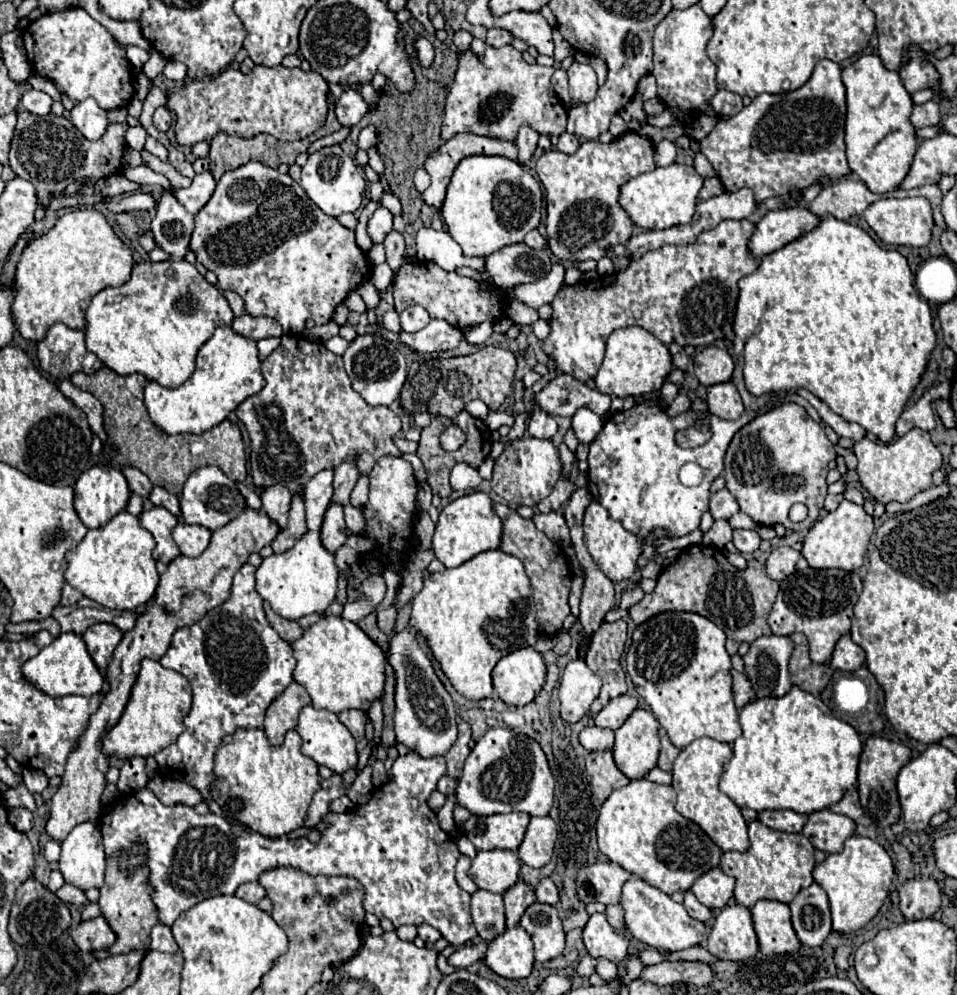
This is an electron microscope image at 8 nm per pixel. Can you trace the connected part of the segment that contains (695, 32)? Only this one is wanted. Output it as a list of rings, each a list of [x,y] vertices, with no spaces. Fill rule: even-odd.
[[[693,4],[685,10],[671,10],[655,30],[653,40],[653,76],[657,78],[659,88],[659,100],[665,104],[667,110],[675,112],[681,110],[685,114],[705,114],[705,116],[717,116],[713,112],[713,106],[709,100],[717,94],[717,80],[715,80],[715,64],[709,60],[705,46],[709,38],[713,36],[711,18],[703,12],[699,4]]]

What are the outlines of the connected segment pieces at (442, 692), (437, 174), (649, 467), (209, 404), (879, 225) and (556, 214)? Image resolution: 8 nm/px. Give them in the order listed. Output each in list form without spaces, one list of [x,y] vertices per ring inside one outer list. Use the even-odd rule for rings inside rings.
[[[397,632],[389,640],[391,666],[395,670],[395,734],[397,742],[405,744],[409,750],[417,752],[423,758],[445,756],[453,742],[457,740],[457,712],[453,700],[441,680],[437,678],[427,654],[419,648],[415,634]]]
[[[471,132],[453,136],[425,162],[425,170],[431,176],[431,186],[423,192],[423,200],[433,208],[441,208],[445,200],[445,188],[451,180],[455,166],[463,158],[475,156],[475,154],[505,156],[505,158],[517,160],[517,144],[513,140],[489,140],[489,136],[473,136]]]
[[[639,398],[637,404],[631,408],[631,410],[621,410],[621,412],[615,412],[605,424],[603,424],[603,430],[597,434],[597,438],[591,442],[591,448],[589,448],[589,456],[587,456],[587,462],[589,462],[589,470],[587,470],[587,478],[589,478],[589,492],[591,496],[603,506],[609,510],[609,514],[613,516],[613,520],[619,520],[631,534],[637,536],[637,540],[641,544],[647,542],[647,536],[653,534],[657,528],[665,530],[667,532],[667,538],[681,538],[681,536],[687,536],[689,532],[697,530],[699,528],[699,522],[701,522],[701,516],[703,512],[707,510],[707,504],[709,504],[709,488],[711,488],[711,482],[721,476],[723,472],[723,458],[725,458],[725,450],[733,438],[733,434],[745,426],[747,422],[751,422],[759,412],[745,412],[739,420],[735,422],[729,422],[729,420],[721,420],[717,416],[709,416],[709,426],[711,426],[711,440],[699,448],[691,448],[691,450],[685,450],[685,448],[679,448],[675,444],[675,432],[681,430],[681,428],[689,428],[693,426],[695,422],[695,414],[693,412],[687,412],[687,414],[679,414],[675,418],[669,418],[663,408],[659,406],[657,400],[643,400]],[[687,462],[697,462],[703,472],[705,472],[705,478],[703,482],[697,486],[697,488],[685,488],[681,482],[679,482],[679,468]]]
[[[229,326],[217,328],[215,334],[197,352],[193,376],[179,388],[163,388],[157,382],[145,386],[145,406],[157,428],[165,434],[203,434],[221,424],[245,398],[257,394],[265,386],[261,362],[253,340],[235,334]]]
[[[883,198],[873,202],[865,212],[863,218],[867,224],[875,230],[875,234],[881,238],[881,242],[891,246],[927,246],[931,240],[931,228],[933,228],[933,216],[931,216],[931,204],[925,198]]]
[[[625,132],[609,144],[585,140],[575,154],[547,150],[537,160],[537,174],[545,186],[547,200],[547,242],[559,260],[599,260],[615,244],[627,244],[633,234],[633,220],[619,206],[617,196],[625,182],[655,168],[653,144],[637,132]]]

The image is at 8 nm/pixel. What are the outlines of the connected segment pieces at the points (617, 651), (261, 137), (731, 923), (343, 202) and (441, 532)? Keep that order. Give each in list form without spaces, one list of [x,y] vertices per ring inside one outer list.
[[[619,620],[615,624],[603,622],[599,630],[591,636],[591,644],[585,656],[587,666],[603,680],[603,688],[599,698],[591,704],[591,714],[595,716],[609,700],[627,692],[625,672],[621,668],[621,654],[625,648],[627,624]]]
[[[217,134],[211,140],[211,174],[215,176],[215,180],[219,180],[225,172],[235,170],[251,160],[263,162],[271,168],[279,168],[279,146],[281,142],[269,134],[257,134],[249,140],[239,136]]]
[[[733,904],[721,910],[707,938],[707,950],[719,960],[747,960],[759,950],[751,910]]]
[[[341,146],[321,148],[309,156],[307,164],[303,166],[301,186],[305,188],[307,196],[329,216],[341,216],[345,212],[355,212],[361,206],[363,192],[365,192],[365,178],[357,172],[355,160],[341,150]]]
[[[471,492],[453,500],[441,510],[433,536],[433,550],[435,556],[445,564],[445,568],[455,568],[485,550],[497,550],[501,546],[501,536],[503,522],[495,514],[491,498],[485,492]]]

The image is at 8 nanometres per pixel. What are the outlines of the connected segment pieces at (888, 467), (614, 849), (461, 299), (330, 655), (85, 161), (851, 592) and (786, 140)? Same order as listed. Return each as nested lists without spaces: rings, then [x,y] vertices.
[[[911,428],[905,436],[897,438],[895,442],[873,442],[869,438],[863,438],[855,442],[853,450],[859,460],[857,474],[863,488],[869,492],[869,496],[881,500],[883,504],[891,500],[911,500],[917,492],[933,486],[931,474],[941,468],[941,452],[931,442],[929,432],[921,428]]]
[[[635,780],[603,802],[597,818],[599,850],[627,872],[665,894],[687,892],[705,872],[719,866],[721,848],[691,820],[675,810],[675,790],[649,780]]]
[[[407,262],[401,266],[397,280],[393,284],[395,310],[403,312],[407,306],[421,304],[431,318],[443,318],[451,326],[463,330],[469,326],[477,326],[481,322],[499,322],[507,314],[507,294],[503,288],[499,290],[491,282],[473,280],[467,276],[459,276],[455,272],[447,272],[439,268],[435,262]]]
[[[327,616],[325,620],[305,628],[301,640],[289,644],[297,660],[293,680],[309,692],[313,708],[325,708],[337,714],[347,708],[369,710],[371,702],[383,696],[385,656],[357,624],[339,616]]]
[[[19,112],[15,136],[9,150],[9,166],[19,178],[29,180],[37,188],[41,202],[47,202],[51,194],[59,196],[61,190],[77,178],[101,178],[123,172],[123,136],[127,128],[127,124],[109,124],[107,132],[97,142],[89,142],[63,116],[33,116],[29,112]]]
[[[815,568],[797,570],[781,582],[781,590],[779,590],[777,600],[773,604],[773,610],[769,614],[769,626],[771,626],[775,636],[791,636],[793,632],[805,634],[809,640],[809,648],[811,648],[811,660],[817,664],[829,664],[837,640],[841,636],[849,634],[851,618],[853,618],[853,606],[857,604],[859,594],[861,594],[861,578],[857,572],[841,572],[835,568],[829,568],[829,570],[815,570]]]
[[[819,60],[811,78],[793,92],[759,94],[749,106],[731,118],[721,118],[711,134],[701,140],[701,152],[711,166],[719,172],[719,178],[727,192],[739,188],[751,188],[757,200],[781,196],[791,190],[803,190],[821,178],[839,180],[851,174],[845,156],[845,84],[841,82],[841,64],[833,60]]]

